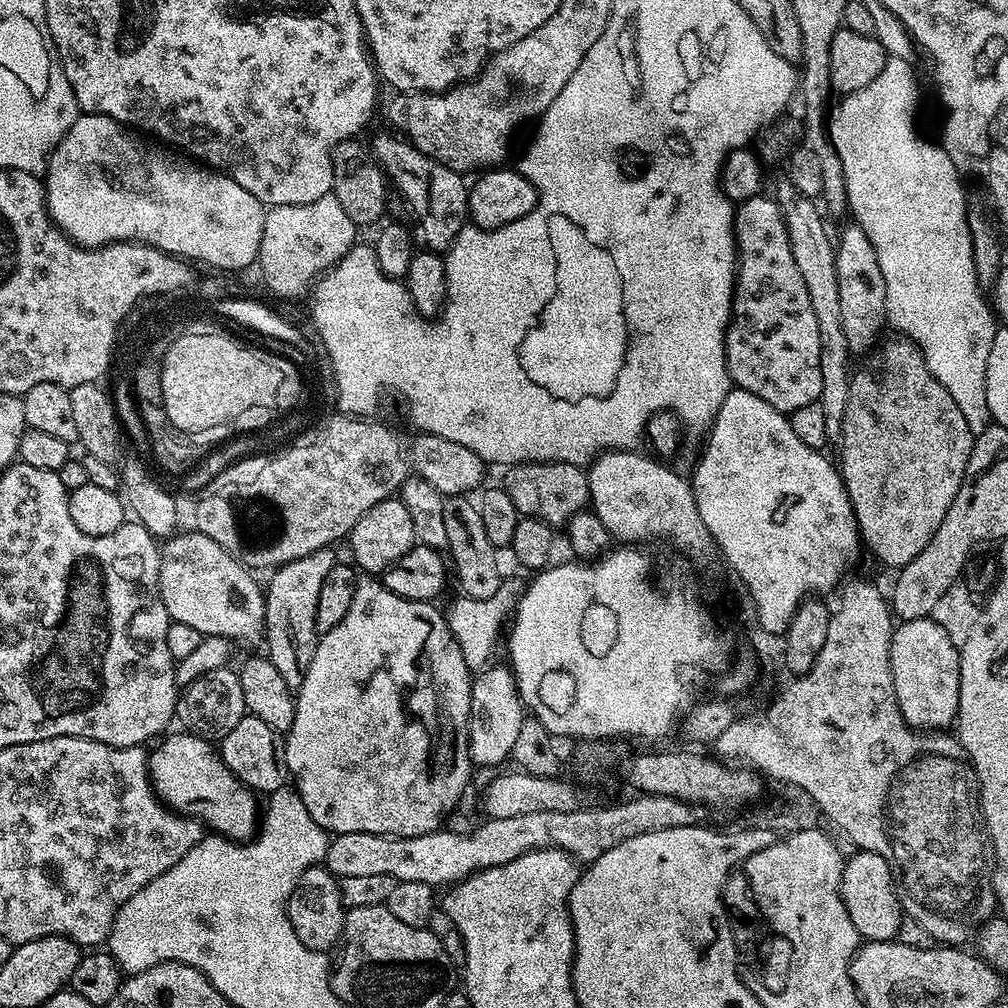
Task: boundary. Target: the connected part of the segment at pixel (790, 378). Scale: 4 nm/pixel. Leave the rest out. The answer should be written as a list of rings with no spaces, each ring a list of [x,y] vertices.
[[[761,194],[745,200],[734,212],[738,263],[736,266],[736,286],[732,289],[732,319],[728,326],[728,332],[724,336],[724,357],[726,358],[728,373],[735,387],[746,390],[750,394],[758,394],[758,398],[762,398],[762,402],[770,402],[770,406],[774,406],[774,410],[791,414],[794,410],[799,410],[801,406],[817,403],[822,394],[822,362],[820,361],[820,347],[818,346],[818,318],[814,318],[814,306],[810,306],[810,294],[806,294],[806,282],[802,282],[802,274],[794,262],[794,254],[790,250],[790,238],[786,234],[786,222],[782,218],[775,199],[768,197],[767,200],[766,196]]]

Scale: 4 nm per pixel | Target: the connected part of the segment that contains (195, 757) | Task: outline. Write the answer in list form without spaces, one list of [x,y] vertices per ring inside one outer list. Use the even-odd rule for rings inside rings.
[[[180,730],[177,736],[172,735],[165,735],[159,741],[160,746],[151,749],[148,757],[148,778],[156,795],[171,811],[181,816],[192,816],[213,833],[237,842],[253,839],[258,832],[257,793],[237,780],[225,766],[219,751],[204,737],[193,736],[187,730]]]

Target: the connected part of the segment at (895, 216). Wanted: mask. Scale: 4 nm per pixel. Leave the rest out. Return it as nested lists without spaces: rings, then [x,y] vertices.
[[[889,56],[888,61],[882,66],[882,74],[870,82],[870,86],[862,86],[862,90],[852,92],[843,97],[836,108],[836,120],[840,124],[848,124],[848,152],[846,148],[846,164],[849,169],[872,168],[872,228],[870,235],[874,254],[878,258],[878,266],[882,266],[882,278],[886,286],[886,310],[888,311],[887,323],[897,328],[901,337],[907,338],[920,349],[924,355],[924,365],[946,386],[950,398],[954,398],[958,410],[962,410],[962,415],[966,417],[966,426],[970,426],[973,437],[981,436],[990,426],[992,416],[986,406],[986,358],[989,357],[990,346],[993,345],[998,321],[990,307],[989,301],[980,293],[981,285],[976,277],[974,264],[974,254],[972,253],[971,232],[966,215],[966,205],[964,206],[964,188],[960,185],[961,173],[958,171],[956,163],[944,153],[939,143],[923,140],[916,136],[916,82],[912,74],[912,64],[900,57]]]

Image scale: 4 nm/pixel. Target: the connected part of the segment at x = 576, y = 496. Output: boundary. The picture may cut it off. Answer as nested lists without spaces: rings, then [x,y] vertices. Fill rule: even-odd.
[[[547,460],[533,464],[514,464],[505,472],[508,473],[504,476],[502,487],[506,494],[510,494],[510,502],[514,502],[521,517],[529,516],[541,520],[554,530],[563,529],[568,520],[574,518],[574,514],[589,507],[592,499],[587,471],[578,464]]]

